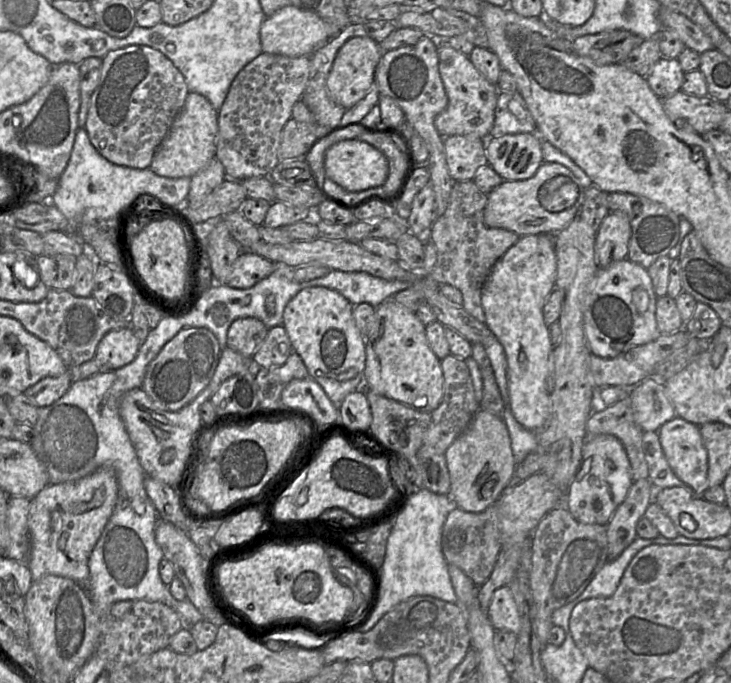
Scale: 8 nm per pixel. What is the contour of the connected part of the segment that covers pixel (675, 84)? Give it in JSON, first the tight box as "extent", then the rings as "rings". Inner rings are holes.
{"extent":[646,58,685,98],"rings":[[[661,58],[646,76],[651,90],[660,98],[667,98],[680,91],[685,72],[677,58]]]}

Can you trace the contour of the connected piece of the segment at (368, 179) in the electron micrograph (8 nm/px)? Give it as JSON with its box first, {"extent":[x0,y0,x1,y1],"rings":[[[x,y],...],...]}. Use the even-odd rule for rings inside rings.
{"extent":[325,139,389,191],"rings":[[[358,139],[342,140],[333,144],[325,153],[325,175],[347,191],[362,191],[384,186],[388,179],[389,163],[382,153],[384,147]]]}

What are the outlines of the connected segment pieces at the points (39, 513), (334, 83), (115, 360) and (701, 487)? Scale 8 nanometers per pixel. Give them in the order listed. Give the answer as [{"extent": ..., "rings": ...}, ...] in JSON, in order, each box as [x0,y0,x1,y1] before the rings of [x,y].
[{"extent":[27,467,118,593],"rings":[[[100,467],[76,481],[49,484],[30,499],[28,535],[30,552],[27,566],[32,581],[47,575],[72,579],[88,593],[88,560],[112,515],[118,484],[111,467]]]},{"extent":[326,35,382,109],"rings":[[[367,35],[348,39],[338,50],[326,80],[331,100],[348,109],[363,99],[373,84],[375,69],[382,53],[379,43]]]},{"extent":[93,328,140,371],"rings":[[[131,328],[115,329],[101,339],[93,359],[101,371],[117,370],[135,359],[140,344]]]},{"extent":[658,416,708,495],"rings":[[[675,416],[661,426],[658,436],[666,460],[673,472],[680,480],[689,485],[695,494],[702,495],[708,489],[708,454],[703,443],[700,426]]]}]

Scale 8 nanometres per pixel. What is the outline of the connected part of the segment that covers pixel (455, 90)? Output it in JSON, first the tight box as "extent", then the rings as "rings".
{"extent":[434,44,500,141],"rings":[[[445,44],[438,45],[438,69],[448,98],[447,107],[434,120],[438,133],[443,138],[475,135],[487,141],[494,123],[497,97],[500,92],[497,85],[481,75],[468,56]]]}

